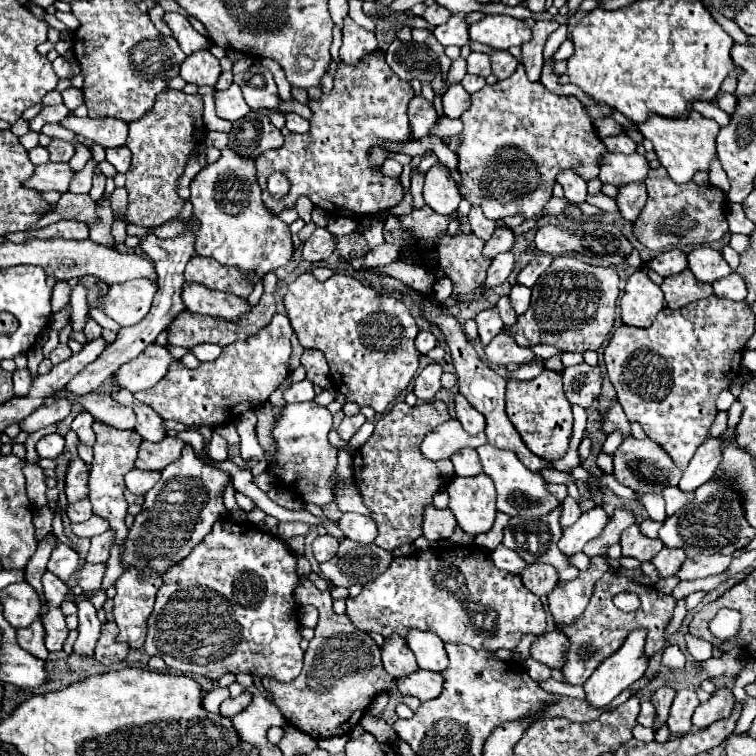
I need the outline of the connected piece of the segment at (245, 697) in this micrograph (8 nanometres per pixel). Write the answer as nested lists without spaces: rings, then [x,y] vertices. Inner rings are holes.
[[[247,692],[239,694],[237,698],[227,698],[221,704],[221,714],[223,716],[233,716],[233,714],[239,714],[241,710],[245,710],[245,706],[249,706],[249,694]]]

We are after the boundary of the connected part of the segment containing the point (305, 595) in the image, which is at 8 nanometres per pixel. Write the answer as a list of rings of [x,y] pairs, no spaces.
[[[301,578],[293,596],[297,604],[311,604],[319,610],[319,624],[315,628],[315,638],[309,642],[305,652],[303,674],[291,682],[279,682],[271,676],[263,676],[261,684],[267,692],[271,692],[273,702],[283,712],[287,724],[297,726],[315,740],[349,734],[359,724],[371,700],[381,692],[389,694],[395,680],[385,672],[381,664],[381,650],[369,634],[357,630],[345,614],[337,616],[333,612],[333,598],[329,596],[329,590],[321,592],[311,580]]]

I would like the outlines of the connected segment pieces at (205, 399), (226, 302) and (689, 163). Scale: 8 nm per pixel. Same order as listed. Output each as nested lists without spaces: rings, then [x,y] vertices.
[[[277,312],[269,326],[243,342],[233,342],[225,346],[221,356],[213,362],[203,362],[197,368],[187,368],[181,360],[173,362],[165,378],[161,378],[157,386],[135,392],[135,398],[151,406],[163,420],[177,420],[187,426],[209,428],[227,424],[225,420],[235,418],[239,412],[265,404],[271,392],[287,378],[291,334],[293,328],[289,316]]]
[[[187,284],[183,286],[181,300],[185,304],[185,310],[195,314],[209,314],[225,320],[239,320],[245,310],[251,310],[251,306],[233,294],[225,294],[219,290],[209,290],[201,284]]]
[[[693,112],[689,118],[683,118],[683,120],[651,114],[645,122],[635,124],[635,128],[637,132],[643,134],[643,138],[653,142],[657,160],[669,172],[671,180],[677,184],[689,182],[693,174],[699,170],[709,170],[709,162],[715,158],[715,138],[719,132],[719,124],[715,120],[703,118],[699,112]]]

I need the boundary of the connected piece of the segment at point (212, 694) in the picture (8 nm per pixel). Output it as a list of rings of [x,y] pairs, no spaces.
[[[213,688],[209,692],[203,694],[203,702],[201,706],[207,710],[207,712],[213,712],[213,714],[219,714],[219,704],[225,700],[225,688]]]

